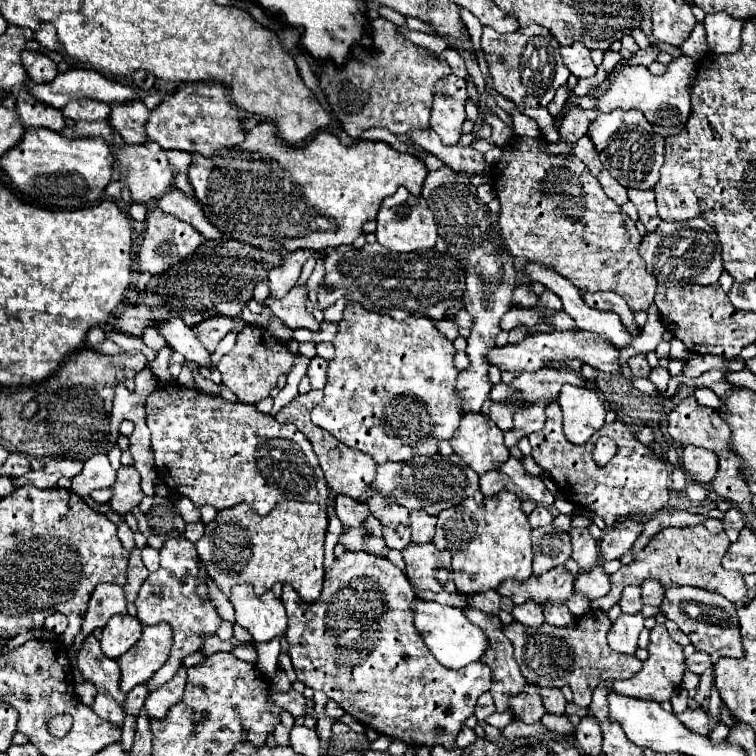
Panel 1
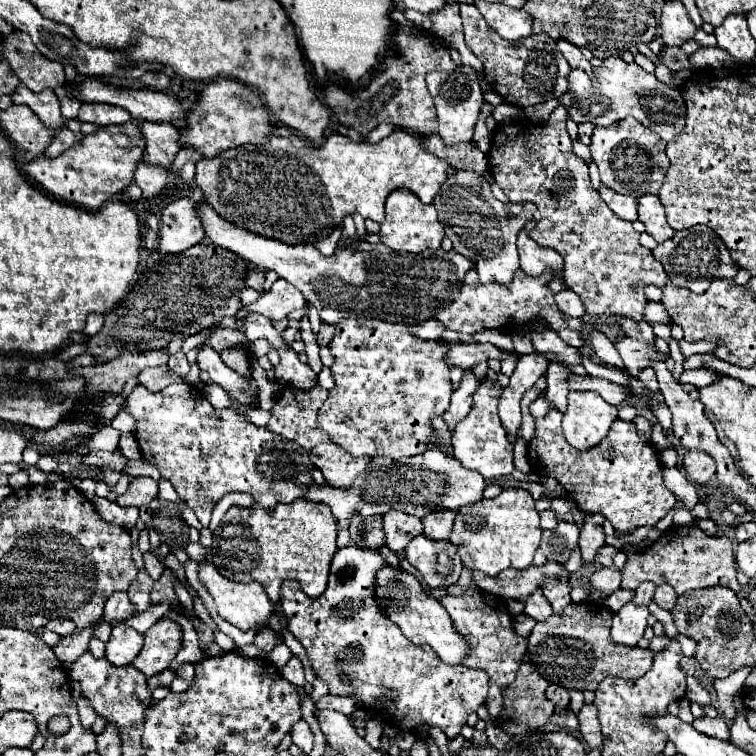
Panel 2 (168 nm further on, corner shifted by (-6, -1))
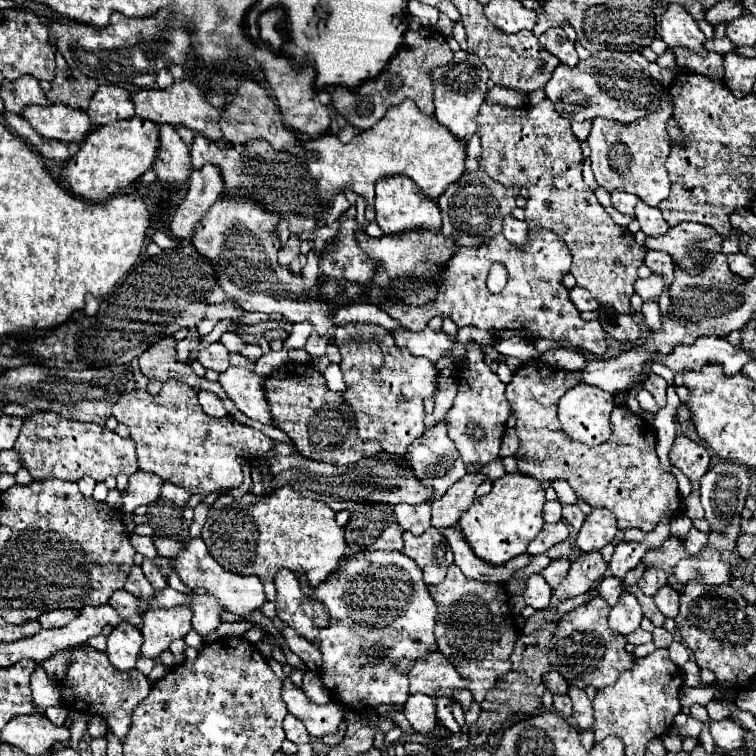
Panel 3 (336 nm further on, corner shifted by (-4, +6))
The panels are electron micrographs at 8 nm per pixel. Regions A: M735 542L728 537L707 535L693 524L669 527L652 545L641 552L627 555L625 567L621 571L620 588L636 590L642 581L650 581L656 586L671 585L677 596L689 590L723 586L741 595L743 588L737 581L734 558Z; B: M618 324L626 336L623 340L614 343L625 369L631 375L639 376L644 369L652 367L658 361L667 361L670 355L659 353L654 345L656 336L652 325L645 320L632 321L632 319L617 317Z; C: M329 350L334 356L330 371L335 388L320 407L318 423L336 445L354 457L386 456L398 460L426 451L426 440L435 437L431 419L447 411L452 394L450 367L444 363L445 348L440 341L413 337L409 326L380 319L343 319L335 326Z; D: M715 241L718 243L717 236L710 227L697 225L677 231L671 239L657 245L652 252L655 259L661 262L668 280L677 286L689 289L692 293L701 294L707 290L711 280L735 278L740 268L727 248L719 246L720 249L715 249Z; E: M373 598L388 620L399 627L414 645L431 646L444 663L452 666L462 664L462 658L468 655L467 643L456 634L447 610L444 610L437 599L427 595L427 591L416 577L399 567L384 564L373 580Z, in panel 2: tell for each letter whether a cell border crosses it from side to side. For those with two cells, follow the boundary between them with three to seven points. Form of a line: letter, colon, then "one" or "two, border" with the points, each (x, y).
A: one
B: two, border (626, 336), (640, 340), (653, 343)
C: one
D: one
E: one

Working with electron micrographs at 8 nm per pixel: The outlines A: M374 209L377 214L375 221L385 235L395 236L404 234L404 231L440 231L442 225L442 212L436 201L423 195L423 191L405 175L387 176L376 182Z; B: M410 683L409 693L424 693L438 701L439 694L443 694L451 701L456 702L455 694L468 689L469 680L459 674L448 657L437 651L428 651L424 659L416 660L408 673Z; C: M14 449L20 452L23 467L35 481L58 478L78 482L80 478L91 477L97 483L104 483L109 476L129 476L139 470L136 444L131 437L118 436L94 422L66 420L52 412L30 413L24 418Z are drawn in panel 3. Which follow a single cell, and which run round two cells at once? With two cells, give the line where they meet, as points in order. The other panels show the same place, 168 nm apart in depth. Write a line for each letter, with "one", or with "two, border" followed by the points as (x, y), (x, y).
A: one
B: one
C: one

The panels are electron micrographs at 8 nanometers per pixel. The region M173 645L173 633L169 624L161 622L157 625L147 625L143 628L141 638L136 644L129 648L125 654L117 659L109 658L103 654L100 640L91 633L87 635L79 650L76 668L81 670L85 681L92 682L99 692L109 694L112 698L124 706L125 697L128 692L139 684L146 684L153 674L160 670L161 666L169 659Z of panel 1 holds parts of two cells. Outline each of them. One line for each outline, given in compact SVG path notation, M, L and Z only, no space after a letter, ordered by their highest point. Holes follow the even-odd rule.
M161 622L144 627L139 641L116 659L121 671L121 693L128 694L139 684L146 684L167 662L172 645L173 633L169 624Z
M91 633L87 635L79 650L76 668L81 670L85 681L92 682L99 692L109 694L124 706L126 694L121 693L121 671L116 659L103 654L100 640Z

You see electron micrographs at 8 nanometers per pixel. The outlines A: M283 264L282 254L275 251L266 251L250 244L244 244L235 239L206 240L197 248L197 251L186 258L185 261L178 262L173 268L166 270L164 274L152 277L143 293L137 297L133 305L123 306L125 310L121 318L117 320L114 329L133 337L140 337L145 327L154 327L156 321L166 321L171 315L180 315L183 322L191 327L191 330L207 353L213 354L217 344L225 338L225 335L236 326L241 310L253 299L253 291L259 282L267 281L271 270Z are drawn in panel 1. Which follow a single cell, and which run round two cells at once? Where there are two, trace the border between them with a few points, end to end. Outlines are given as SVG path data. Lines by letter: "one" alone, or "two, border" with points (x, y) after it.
A: two, border (237, 318), (235, 316), (214, 314), (195, 323), (191, 327)

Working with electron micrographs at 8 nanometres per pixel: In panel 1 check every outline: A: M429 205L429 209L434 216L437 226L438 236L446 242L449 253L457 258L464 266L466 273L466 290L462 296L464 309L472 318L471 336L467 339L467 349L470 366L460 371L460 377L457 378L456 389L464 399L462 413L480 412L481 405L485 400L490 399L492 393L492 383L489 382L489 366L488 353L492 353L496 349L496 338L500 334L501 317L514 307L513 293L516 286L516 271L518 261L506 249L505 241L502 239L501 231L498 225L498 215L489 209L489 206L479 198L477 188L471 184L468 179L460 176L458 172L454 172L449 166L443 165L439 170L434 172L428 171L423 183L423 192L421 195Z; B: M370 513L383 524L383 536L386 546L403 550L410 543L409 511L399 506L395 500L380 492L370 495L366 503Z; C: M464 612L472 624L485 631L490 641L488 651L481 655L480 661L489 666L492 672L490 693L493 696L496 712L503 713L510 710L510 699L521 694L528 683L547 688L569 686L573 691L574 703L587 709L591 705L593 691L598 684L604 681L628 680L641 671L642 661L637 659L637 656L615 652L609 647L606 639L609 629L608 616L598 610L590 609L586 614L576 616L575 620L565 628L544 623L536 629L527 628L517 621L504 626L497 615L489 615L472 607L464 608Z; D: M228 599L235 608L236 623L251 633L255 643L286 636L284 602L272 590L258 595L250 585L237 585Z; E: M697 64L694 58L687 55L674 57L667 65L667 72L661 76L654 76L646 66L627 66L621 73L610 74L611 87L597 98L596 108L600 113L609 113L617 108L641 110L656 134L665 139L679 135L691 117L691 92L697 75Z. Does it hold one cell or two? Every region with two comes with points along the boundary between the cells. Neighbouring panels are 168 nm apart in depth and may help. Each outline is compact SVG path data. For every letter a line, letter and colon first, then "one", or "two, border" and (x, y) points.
A: one
B: one
C: two, border (502, 625), (502, 632), (512, 645), (515, 661), (527, 683)
D: one
E: one

